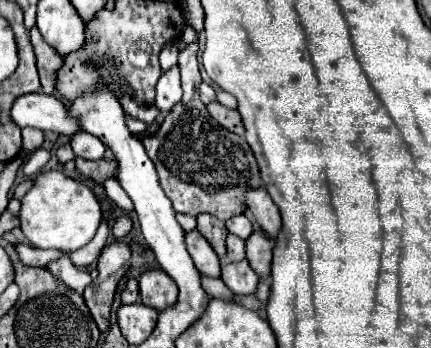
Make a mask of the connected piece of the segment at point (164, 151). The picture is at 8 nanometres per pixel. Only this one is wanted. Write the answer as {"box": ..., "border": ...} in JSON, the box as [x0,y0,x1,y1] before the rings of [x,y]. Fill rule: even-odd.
{"box":[144,42,262,220],"border":[[[198,42],[180,52],[178,68],[182,74],[182,100],[168,112],[156,134],[144,136],[144,148],[154,162],[158,180],[176,212],[198,216],[202,212],[228,220],[246,210],[246,192],[262,186],[260,168],[248,142],[234,132],[222,128],[200,100],[200,68],[198,68]]]}

